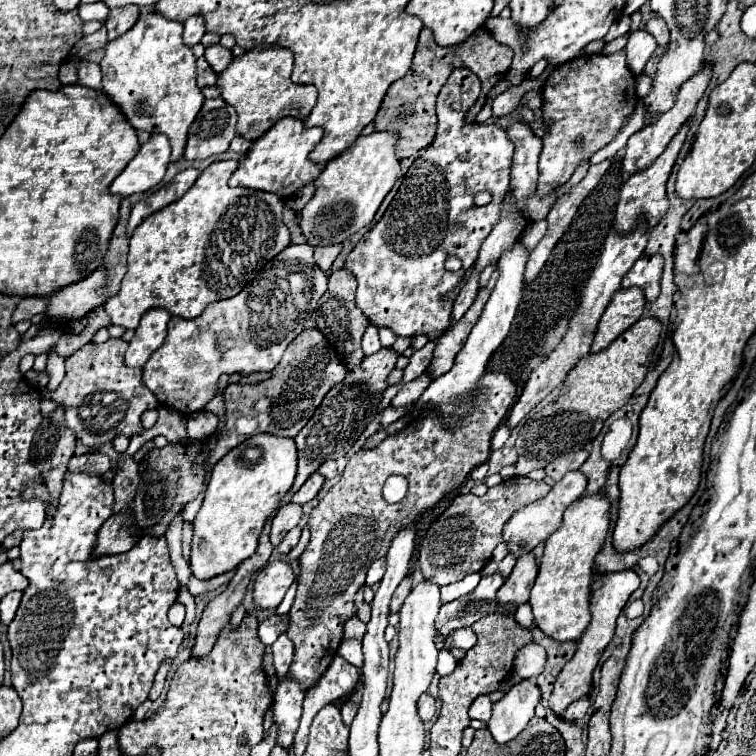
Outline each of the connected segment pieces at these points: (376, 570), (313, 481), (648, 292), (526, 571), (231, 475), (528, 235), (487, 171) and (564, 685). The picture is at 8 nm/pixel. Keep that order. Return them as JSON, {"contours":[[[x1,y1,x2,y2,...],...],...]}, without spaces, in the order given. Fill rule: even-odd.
{"contours":[[[377,559,377,561,371,563,371,567,369,567,369,573,367,573,367,585,371,587,371,585,379,583,379,581,383,579,383,575,385,575,385,559]],[[319,473,311,475,311,477,305,481,305,485,293,495,293,503,297,503,297,505,309,503,311,499,317,497,317,493,319,493,321,487,323,487,323,483,325,483,325,479,323,479]],[[643,255,631,267,631,271,623,277,621,285,625,289,629,289,629,287,643,289,647,301,653,303,653,299,657,299,657,295,661,293,661,289,659,289,661,273,663,273,663,259,661,259,661,255]],[[527,553,521,559,517,559,517,565,515,565,511,577,497,591,497,603,499,605,513,605,513,607,527,603,531,587,537,579,537,571,539,571,539,567,535,563,533,553]],[[253,435,235,449,231,449,215,467,211,475,211,483,205,495,205,501,193,521,193,545,189,567,197,579,211,579,221,573,235,569,243,559,253,555,257,547,259,533,265,525,265,519,277,507,281,497,291,489,297,471,297,447,293,439,275,437,275,435]],[[543,219,543,221,533,221,533,223,523,231,523,235,521,235,521,243,531,251,531,249,541,241,541,237,545,235,545,231,547,231,547,223,545,223,545,219]],[[469,69,453,71,437,97,437,139,421,151,419,159,413,161,383,219,363,235,363,239,345,259,345,267,357,279,357,307,375,327,389,327,401,337,427,335,429,341,435,341,443,331,449,329,453,301,447,299,447,293,455,291,461,279,465,279,467,271,477,259,477,251,481,249,485,235,489,235,493,223,497,223,497,215,501,215,501,195,505,195,509,189,513,143,507,137,507,131,499,129,497,125,465,123,465,113,477,101,479,91,481,83,475,73],[485,189,493,193,493,201,485,207,473,205,475,193],[447,255,457,255,463,261,463,267,455,273,447,271,443,267]],[[621,571,621,573,609,573,609,575,603,575,601,577,601,587,597,591,593,591,591,595,591,623,589,627,585,629,585,633,581,635,581,639,577,641,579,647,577,647,577,653,573,655,573,659,565,665,565,669,559,673,557,681,555,681,555,689,551,693,551,699,549,699,549,707,553,709,555,715,563,715,563,711,573,703,577,701,579,697,587,695,589,689,591,689,591,677,593,677,593,671,599,663,599,657,601,653,605,651,605,647,609,645,609,641,613,639,613,633,615,633,615,621,617,617,621,615,623,607,627,605,631,593,639,587,639,579,633,571]]]}

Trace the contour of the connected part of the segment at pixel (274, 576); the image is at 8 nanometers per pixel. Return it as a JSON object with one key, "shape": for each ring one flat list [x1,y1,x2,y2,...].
{"shape":[[273,561,267,567,263,567,257,577,255,577,255,603,261,605,263,609,275,609,291,583,295,581,293,569,285,561]]}

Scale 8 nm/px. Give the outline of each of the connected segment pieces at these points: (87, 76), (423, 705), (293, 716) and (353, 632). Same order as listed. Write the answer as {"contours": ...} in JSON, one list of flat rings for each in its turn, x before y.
{"contours":[[[81,61,79,65,79,83,89,87,89,89,95,89,95,91,101,91,101,69,97,63,89,63,89,61]],[[425,693,425,695,421,695,417,707,419,707,421,719,423,719,423,721,429,721,429,719,435,715,435,711,437,711,437,701,435,701,435,697,431,697,431,695]],[[287,675,279,679,275,691,275,705,273,705,273,723,279,729,277,745,283,745,287,751,291,749,295,731,299,727,305,695,307,691,293,677]],[[351,617,349,623,345,625,345,639,353,637,353,639,363,639,365,635,365,623,359,619,359,617]]]}

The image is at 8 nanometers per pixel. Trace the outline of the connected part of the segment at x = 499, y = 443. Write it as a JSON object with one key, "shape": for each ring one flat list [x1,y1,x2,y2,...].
{"shape":[[503,423,503,425,495,431,495,435,493,435,491,449,493,449,493,451,495,451,495,449,501,449,501,447,503,447,503,443,507,441,507,437,509,437,509,427]]}

